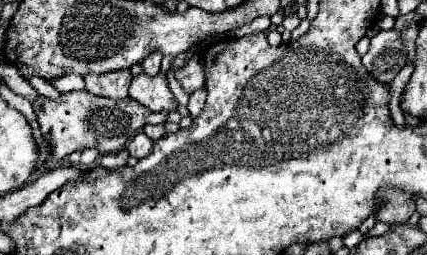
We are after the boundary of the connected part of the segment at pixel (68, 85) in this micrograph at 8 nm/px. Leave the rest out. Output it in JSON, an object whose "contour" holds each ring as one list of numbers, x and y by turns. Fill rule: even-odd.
{"contour":[[67,74,65,78,57,78,57,82,51,82,59,92,75,92,75,90,85,90,85,80,75,74]]}

